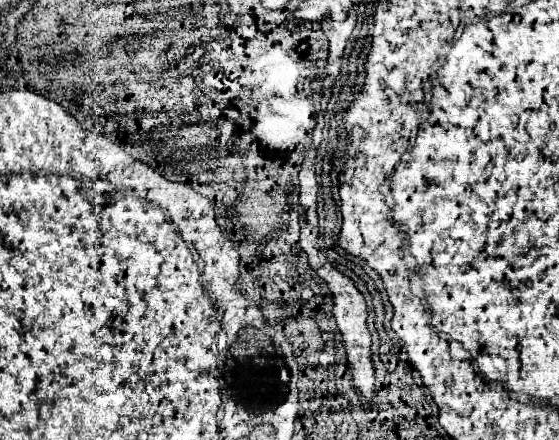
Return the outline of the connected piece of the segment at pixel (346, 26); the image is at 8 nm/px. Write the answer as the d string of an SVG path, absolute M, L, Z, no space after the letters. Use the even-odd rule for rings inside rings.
M331 18L321 20L321 28L329 38L329 62L343 62L343 50L351 38L355 22L355 18L345 18L343 22L335 22Z

